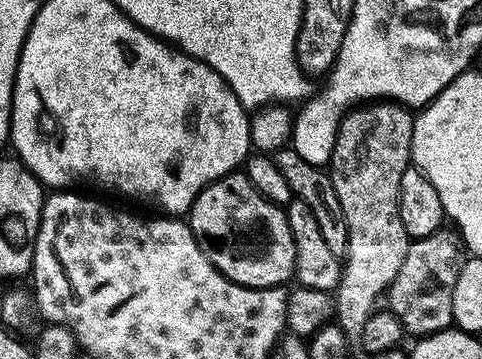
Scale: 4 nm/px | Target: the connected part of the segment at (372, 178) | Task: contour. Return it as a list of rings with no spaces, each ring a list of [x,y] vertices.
[[[368,101],[347,111],[336,134],[328,173],[332,180],[332,188],[336,188],[336,197],[340,200],[340,208],[348,228],[342,279],[338,281],[336,291],[336,322],[342,327],[343,335],[351,339],[354,337],[354,340],[361,339],[364,326],[374,315],[376,309],[374,301],[389,291],[396,272],[400,272],[400,264],[404,264],[404,256],[408,256],[412,240],[406,234],[404,224],[400,220],[398,197],[400,176],[404,176],[404,172],[412,166],[410,149],[414,135],[414,119],[415,115],[399,102]]]

